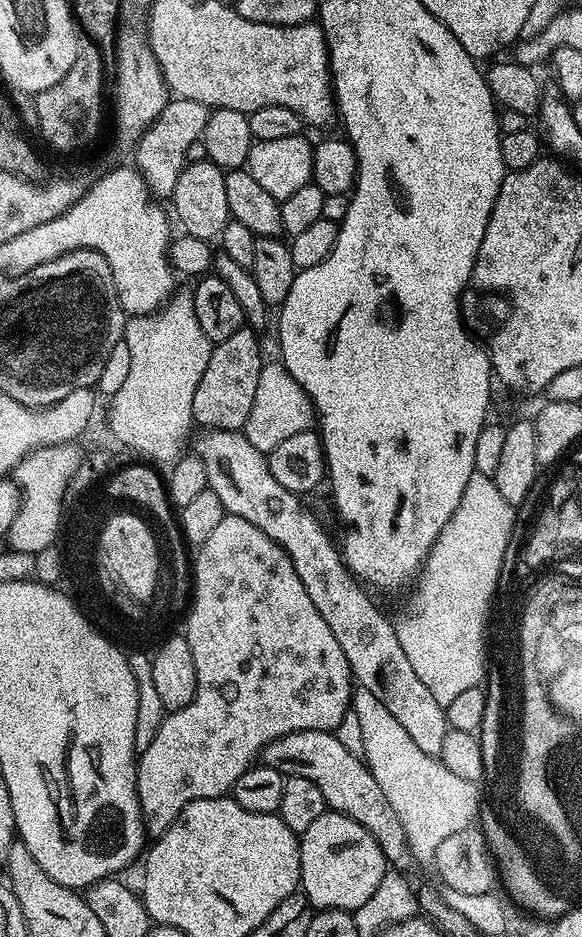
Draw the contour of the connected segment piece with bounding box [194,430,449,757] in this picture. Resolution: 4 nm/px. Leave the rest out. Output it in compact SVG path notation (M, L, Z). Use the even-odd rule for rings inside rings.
M209 431L197 442L194 452L206 466L208 487L214 490L214 494L218 494L218 498L222 498L225 513L246 518L246 522L258 526L258 530L262 530L262 534L271 538L290 558L293 570L298 578L302 578L302 586L306 586L310 602L314 602L314 610L318 610L318 614L322 614L322 622L326 622L326 626L334 630L334 638L338 638L338 646L342 646L342 654L346 654L353 681L363 691L374 694L374 698L378 698L378 702L382 702L382 706L386 706L386 710L390 710L390 714L398 718L402 730L410 734L411 741L414 746L418 746L418 750L422 750L422 754L439 757L442 742L449 730L448 719L444 713L445 705L440 704L434 694L426 690L426 684L418 678L418 674L414 674L414 666L410 666L410 660L406 658L402 644L398 642L395 623L391 619L388 621L380 613L379 606L367 596L369 593L345 567L339 551L334 547L333 537L331 540L324 533L319 518L300 501L303 499L297 493L286 490L286 486L280 485L274 479L274 474L270 474L267 455L252 446L243 431Z

